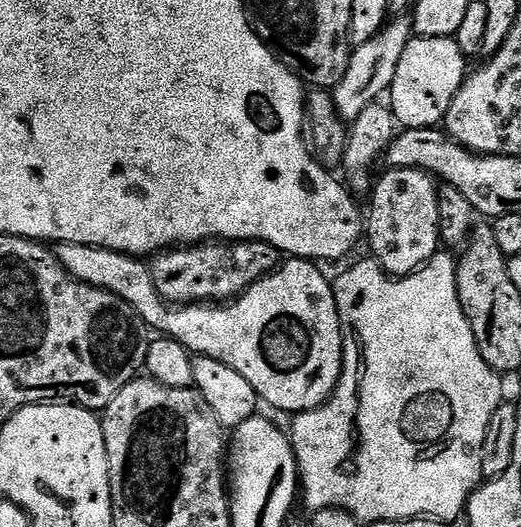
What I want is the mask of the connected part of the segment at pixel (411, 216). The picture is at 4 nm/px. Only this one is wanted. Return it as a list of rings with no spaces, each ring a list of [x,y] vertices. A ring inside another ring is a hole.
[[[392,168],[384,171],[384,176],[374,181],[373,191],[370,193],[371,209],[365,212],[365,244],[371,247],[370,255],[378,262],[383,271],[392,278],[412,276],[427,264],[440,251],[439,214],[437,212],[437,198],[439,190],[436,181],[426,172],[418,168]]]

